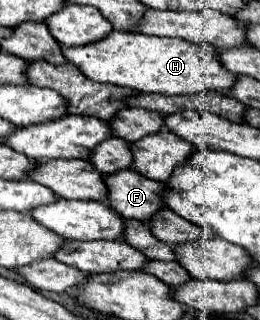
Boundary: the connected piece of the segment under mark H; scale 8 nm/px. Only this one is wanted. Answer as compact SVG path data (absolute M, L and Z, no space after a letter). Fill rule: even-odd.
M114 29L100 43L92 43L86 47L64 47L64 55L70 63L80 67L80 71L90 79L130 87L140 93L188 95L212 89L226 91L232 89L236 83L236 75L220 63L216 47L190 43L186 39L152 37L144 33Z

